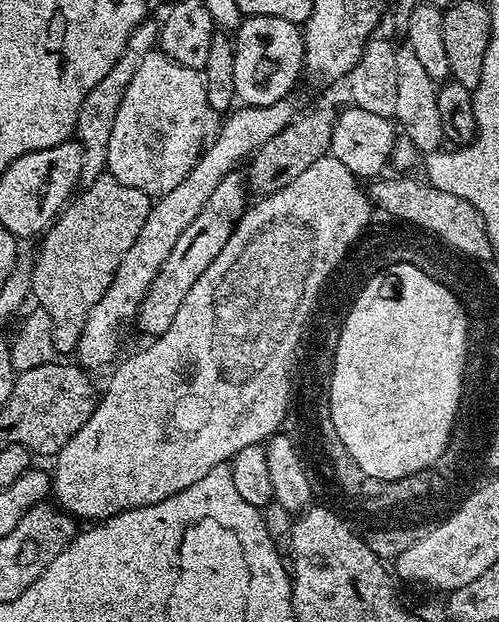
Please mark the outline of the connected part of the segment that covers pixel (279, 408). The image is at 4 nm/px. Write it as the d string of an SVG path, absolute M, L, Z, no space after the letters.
M329 155L316 159L308 171L292 179L288 187L270 194L268 197L255 200L249 206L247 213L242 217L237 228L224 245L224 251L216 255L216 259L196 279L192 291L184 295L184 303L180 303L180 311L176 311L176 319L172 319L172 327L164 331L159 337L153 338L149 342L143 353L134 353L127 361L117 362L114 374L110 377L110 382L106 385L106 390L101 390L98 398L98 406L92 411L88 423L68 439L68 443L56 454L58 461L52 468L52 497L55 502L65 512L75 519L81 519L86 523L97 523L107 521L108 518L116 516L136 507L144 507L152 503L160 503L204 479L208 471L217 465L225 465L244 447L261 445L268 441L271 429L281 421L284 415L286 404L286 369L292 368L292 351L296 343L300 343L300 330L302 330L302 320L308 319L310 300L318 293L318 285L326 278L326 273L331 273L335 261L346 249L346 241L362 229L362 224L366 222L366 201L362 192L362 185L359 178L355 177L340 159Z

